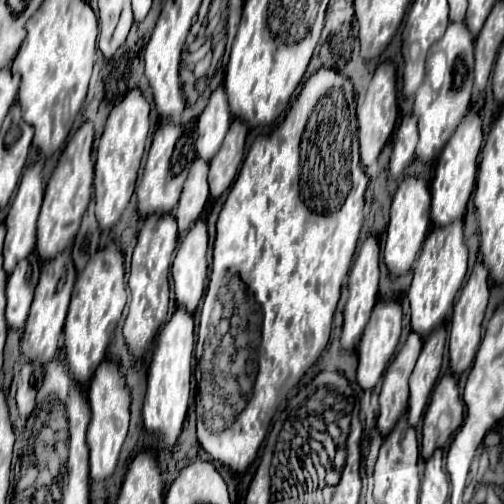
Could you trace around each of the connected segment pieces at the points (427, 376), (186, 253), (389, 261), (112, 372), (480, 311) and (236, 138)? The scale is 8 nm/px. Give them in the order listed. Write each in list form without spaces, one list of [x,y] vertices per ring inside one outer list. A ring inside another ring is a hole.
[[[444,328],[434,330],[424,340],[424,348],[422,348],[420,358],[416,362],[416,368],[410,376],[408,422],[414,428],[420,422],[420,418],[426,410],[426,404],[430,400],[430,394],[438,382],[440,368],[442,368],[442,356],[444,356],[444,344],[446,344],[446,330]]]
[[[198,220],[190,228],[190,232],[182,238],[172,264],[176,302],[184,306],[190,314],[194,314],[204,294],[204,280],[208,270],[206,248],[208,248],[206,224]]]
[[[406,178],[398,186],[392,198],[390,224],[386,230],[388,238],[386,238],[386,248],[384,248],[384,262],[392,278],[398,278],[410,272],[412,264],[416,262],[422,250],[422,242],[426,240],[428,230],[430,230],[430,190],[422,178]]]
[[[114,360],[102,362],[92,378],[90,390],[88,390],[88,402],[92,410],[92,420],[88,426],[88,446],[90,446],[90,478],[94,482],[102,482],[108,476],[112,476],[122,444],[128,434],[128,422],[130,422],[130,392],[124,386],[124,378],[120,374],[120,368]]]
[[[476,262],[468,282],[462,286],[460,298],[454,306],[452,314],[452,328],[450,328],[450,370],[458,378],[466,368],[472,366],[476,350],[482,340],[482,320],[484,320],[484,310],[488,304],[488,268],[482,262]]]
[[[234,120],[228,136],[220,148],[220,152],[212,158],[210,162],[210,194],[212,198],[220,198],[230,184],[234,182],[240,164],[244,160],[244,144],[246,144],[246,136],[248,136],[248,128],[244,122]]]

